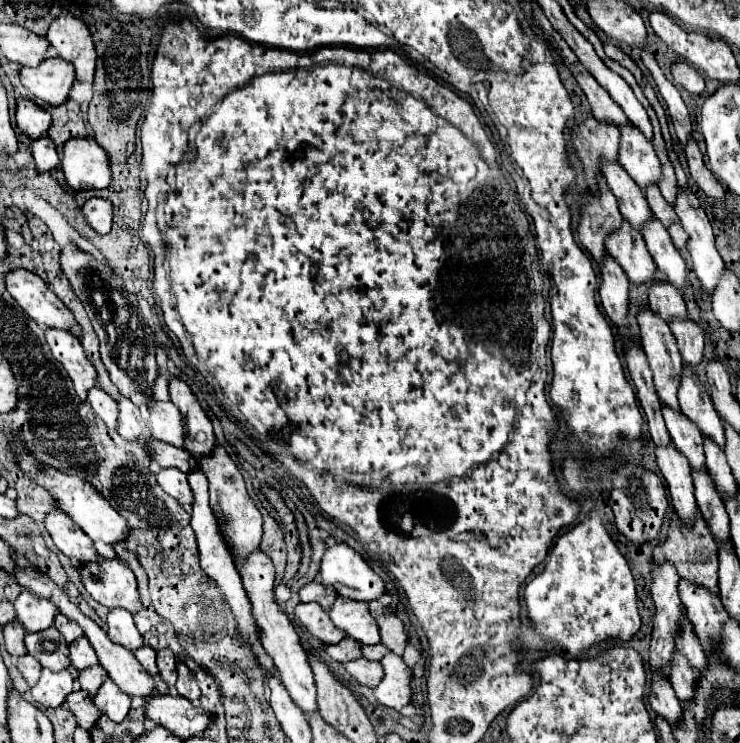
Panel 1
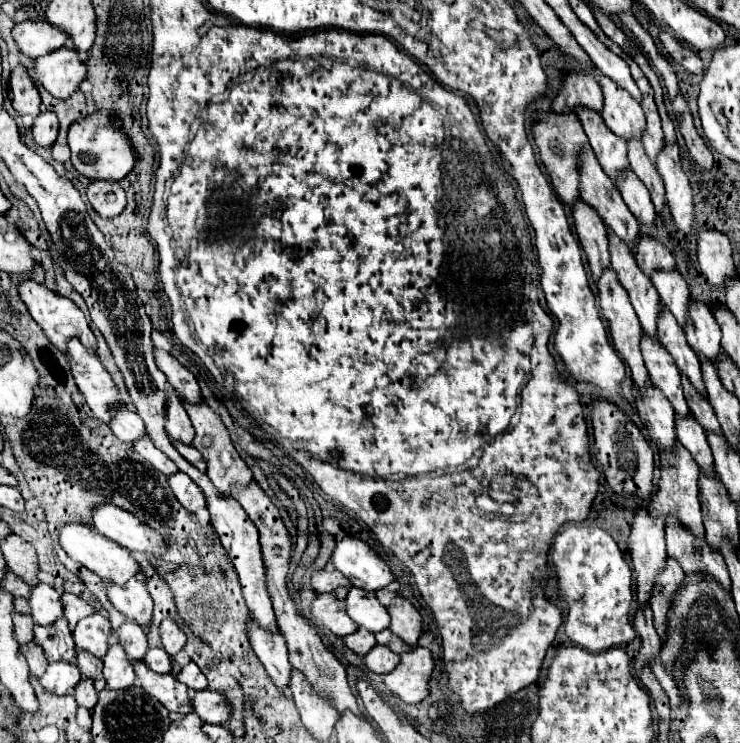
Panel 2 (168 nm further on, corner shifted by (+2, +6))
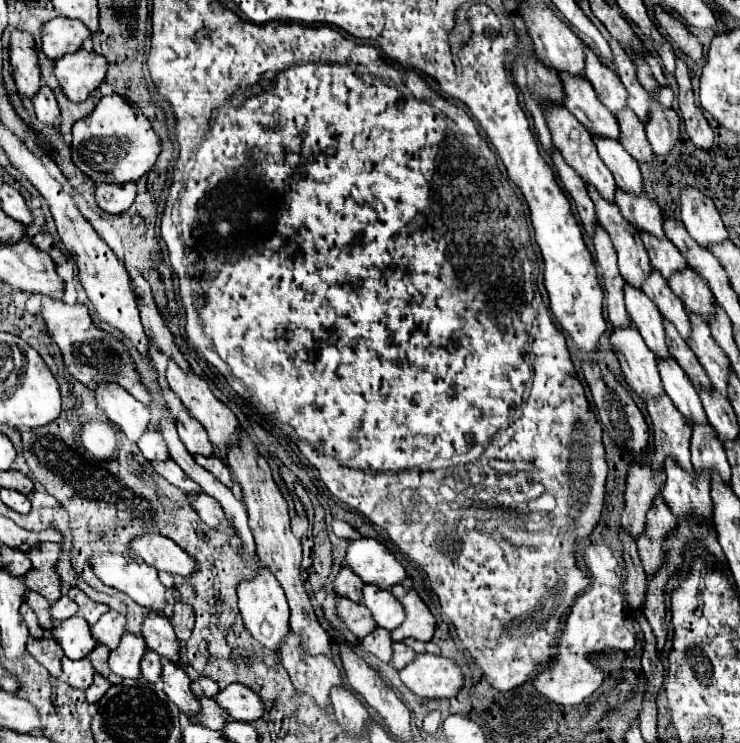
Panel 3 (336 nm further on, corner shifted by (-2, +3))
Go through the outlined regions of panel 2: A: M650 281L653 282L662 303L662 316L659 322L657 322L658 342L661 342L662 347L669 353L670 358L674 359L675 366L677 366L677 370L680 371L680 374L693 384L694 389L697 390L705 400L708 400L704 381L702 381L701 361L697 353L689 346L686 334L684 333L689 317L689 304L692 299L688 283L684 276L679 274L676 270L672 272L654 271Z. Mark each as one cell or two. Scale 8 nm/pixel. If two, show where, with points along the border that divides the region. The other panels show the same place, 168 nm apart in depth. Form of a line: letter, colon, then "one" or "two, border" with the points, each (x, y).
A: two, border (662, 306), (672, 314), (683, 330)

